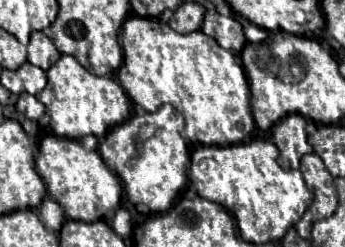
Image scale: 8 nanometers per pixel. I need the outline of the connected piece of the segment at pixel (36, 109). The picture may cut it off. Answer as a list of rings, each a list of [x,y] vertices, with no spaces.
[[[26,92],[20,94],[20,98],[18,98],[18,102],[16,102],[16,108],[18,108],[18,112],[22,112],[24,116],[28,116],[30,120],[38,120],[38,118],[44,114],[44,104],[38,102],[36,96],[26,94]]]

